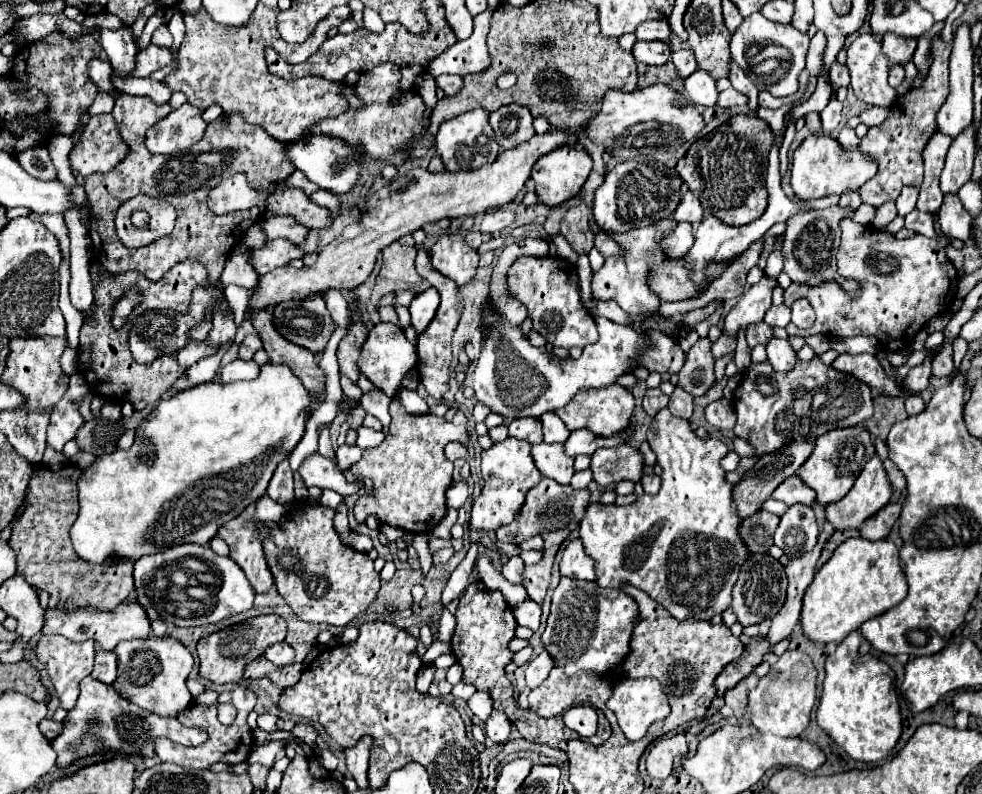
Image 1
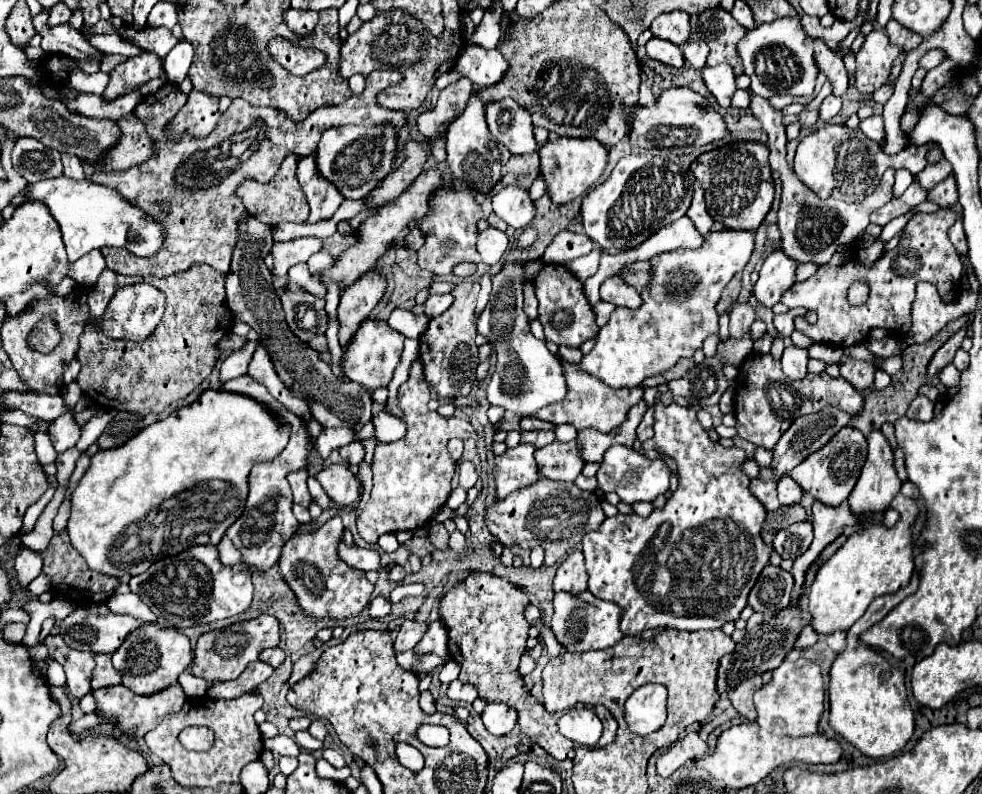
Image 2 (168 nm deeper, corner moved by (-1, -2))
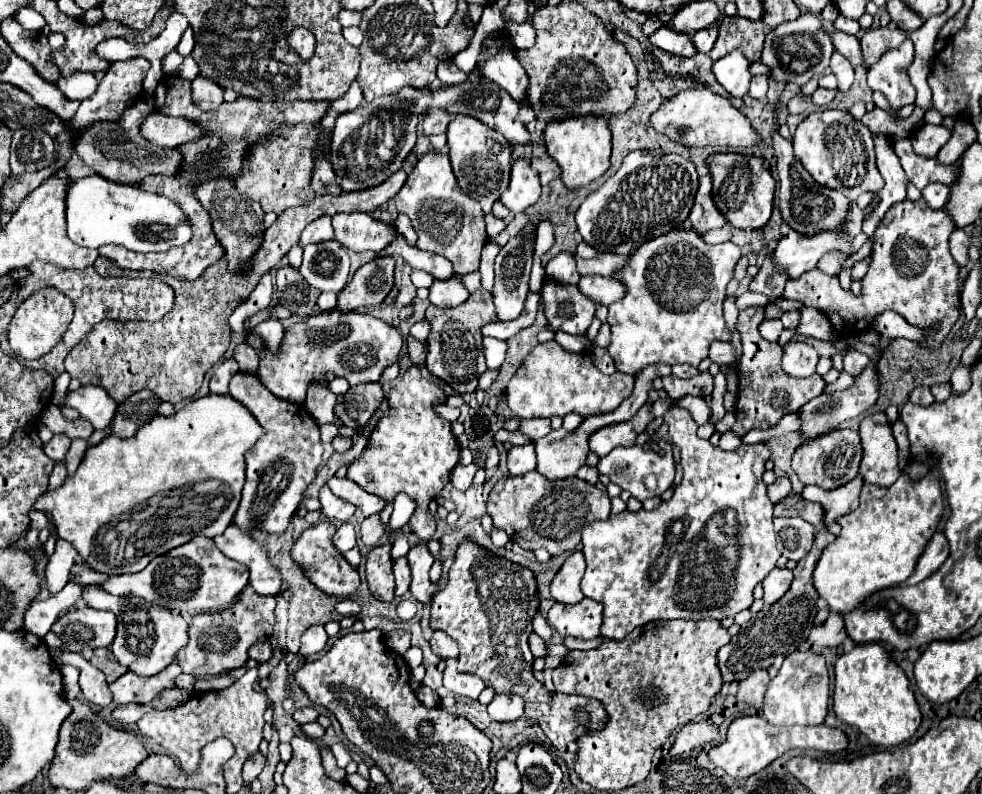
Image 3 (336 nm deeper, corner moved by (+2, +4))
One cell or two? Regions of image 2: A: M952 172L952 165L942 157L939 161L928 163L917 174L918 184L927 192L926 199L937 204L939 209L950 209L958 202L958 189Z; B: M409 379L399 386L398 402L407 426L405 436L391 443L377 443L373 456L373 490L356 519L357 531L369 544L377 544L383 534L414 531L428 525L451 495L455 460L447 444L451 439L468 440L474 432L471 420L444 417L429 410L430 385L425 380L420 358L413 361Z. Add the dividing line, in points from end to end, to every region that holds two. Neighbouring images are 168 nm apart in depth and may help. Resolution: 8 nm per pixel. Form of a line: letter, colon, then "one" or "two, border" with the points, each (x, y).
A: two, border (951, 175), (941, 180), (927, 193)
B: one

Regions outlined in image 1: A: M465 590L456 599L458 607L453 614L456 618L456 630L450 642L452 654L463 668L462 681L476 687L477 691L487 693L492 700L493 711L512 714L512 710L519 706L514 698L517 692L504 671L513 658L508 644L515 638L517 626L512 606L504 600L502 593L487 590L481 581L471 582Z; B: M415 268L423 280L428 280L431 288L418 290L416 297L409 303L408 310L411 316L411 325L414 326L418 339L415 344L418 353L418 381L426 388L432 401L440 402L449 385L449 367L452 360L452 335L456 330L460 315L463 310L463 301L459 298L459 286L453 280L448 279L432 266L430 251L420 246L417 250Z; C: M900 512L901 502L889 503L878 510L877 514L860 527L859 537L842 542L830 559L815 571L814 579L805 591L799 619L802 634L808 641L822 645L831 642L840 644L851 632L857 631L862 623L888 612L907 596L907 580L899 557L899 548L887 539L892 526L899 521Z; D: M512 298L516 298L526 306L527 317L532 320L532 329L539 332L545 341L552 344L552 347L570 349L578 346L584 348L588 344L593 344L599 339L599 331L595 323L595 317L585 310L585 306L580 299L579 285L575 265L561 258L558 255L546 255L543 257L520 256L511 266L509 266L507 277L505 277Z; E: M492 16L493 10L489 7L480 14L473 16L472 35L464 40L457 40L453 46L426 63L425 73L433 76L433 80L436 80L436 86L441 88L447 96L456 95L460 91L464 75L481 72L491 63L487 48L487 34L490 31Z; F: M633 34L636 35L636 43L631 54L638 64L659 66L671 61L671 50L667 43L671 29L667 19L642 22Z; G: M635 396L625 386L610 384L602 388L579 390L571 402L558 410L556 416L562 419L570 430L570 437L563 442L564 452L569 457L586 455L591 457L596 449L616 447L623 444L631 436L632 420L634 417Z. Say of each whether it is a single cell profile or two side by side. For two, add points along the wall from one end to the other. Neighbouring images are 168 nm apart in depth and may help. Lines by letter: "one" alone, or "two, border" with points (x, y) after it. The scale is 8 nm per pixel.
A: one
B: two, border (432, 286), (439, 296), (439, 303), (432, 319), (418, 335)
C: two, border (859, 537), (871, 540), (886, 539)
D: one
E: two, border (433, 77), (440, 73), (452, 73), (462, 77)
F: two, border (636, 41), (654, 39), (667, 41)
G: two, border (631, 426), (629, 425), (612, 437), (597, 436), (590, 429), (583, 427), (570, 431)

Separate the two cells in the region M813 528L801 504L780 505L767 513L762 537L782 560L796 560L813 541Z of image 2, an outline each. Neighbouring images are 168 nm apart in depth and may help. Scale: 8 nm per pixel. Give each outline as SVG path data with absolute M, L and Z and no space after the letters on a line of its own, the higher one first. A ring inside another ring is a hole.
M801 504L780 505L776 510L767 513L762 529L764 542L772 545L773 537L775 537L779 530L789 528L791 524L808 520L807 512Z
M810 520L797 522L775 534L772 548L781 556L782 560L794 561L809 549L813 536Z

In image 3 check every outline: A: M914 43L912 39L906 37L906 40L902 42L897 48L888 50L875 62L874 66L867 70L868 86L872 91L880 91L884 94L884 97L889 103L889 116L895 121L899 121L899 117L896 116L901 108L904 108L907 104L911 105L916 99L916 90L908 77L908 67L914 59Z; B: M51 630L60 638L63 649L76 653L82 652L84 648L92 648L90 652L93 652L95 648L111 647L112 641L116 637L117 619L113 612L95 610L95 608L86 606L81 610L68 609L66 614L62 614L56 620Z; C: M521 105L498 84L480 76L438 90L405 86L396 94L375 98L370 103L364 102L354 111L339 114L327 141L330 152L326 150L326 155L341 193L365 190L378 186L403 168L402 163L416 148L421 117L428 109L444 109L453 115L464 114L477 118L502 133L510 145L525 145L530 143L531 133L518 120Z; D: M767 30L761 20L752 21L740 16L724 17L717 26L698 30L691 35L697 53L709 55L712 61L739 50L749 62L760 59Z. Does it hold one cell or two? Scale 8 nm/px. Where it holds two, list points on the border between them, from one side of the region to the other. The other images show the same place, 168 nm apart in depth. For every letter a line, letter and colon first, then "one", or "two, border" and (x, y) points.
A: one
B: one
C: one
D: two, border (718, 24), (716, 39), (708, 52), (709, 54)

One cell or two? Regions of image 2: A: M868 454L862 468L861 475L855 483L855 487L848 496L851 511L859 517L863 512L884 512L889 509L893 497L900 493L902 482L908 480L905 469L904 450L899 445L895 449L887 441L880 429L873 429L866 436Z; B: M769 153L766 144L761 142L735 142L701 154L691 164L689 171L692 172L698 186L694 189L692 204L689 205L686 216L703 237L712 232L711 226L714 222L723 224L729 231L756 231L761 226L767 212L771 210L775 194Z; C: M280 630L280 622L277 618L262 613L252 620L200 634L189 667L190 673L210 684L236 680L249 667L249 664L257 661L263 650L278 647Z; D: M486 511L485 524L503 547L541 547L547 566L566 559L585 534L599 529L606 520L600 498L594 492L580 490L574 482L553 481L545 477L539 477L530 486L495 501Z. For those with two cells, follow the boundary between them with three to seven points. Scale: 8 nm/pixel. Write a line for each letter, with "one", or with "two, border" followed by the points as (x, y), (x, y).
A: two, border (894, 449), (893, 467), (902, 481)
B: two, border (698, 186), (703, 191), (706, 210), (714, 221)
C: one
D: one

